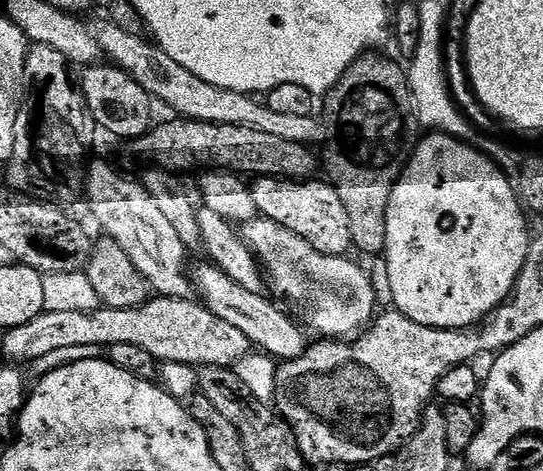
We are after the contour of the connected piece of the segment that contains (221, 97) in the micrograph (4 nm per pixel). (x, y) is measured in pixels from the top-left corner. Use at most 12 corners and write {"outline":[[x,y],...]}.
{"outline":[[100,20],[109,63],[187,121],[321,145],[315,115],[279,115],[206,84],[145,37]]}

